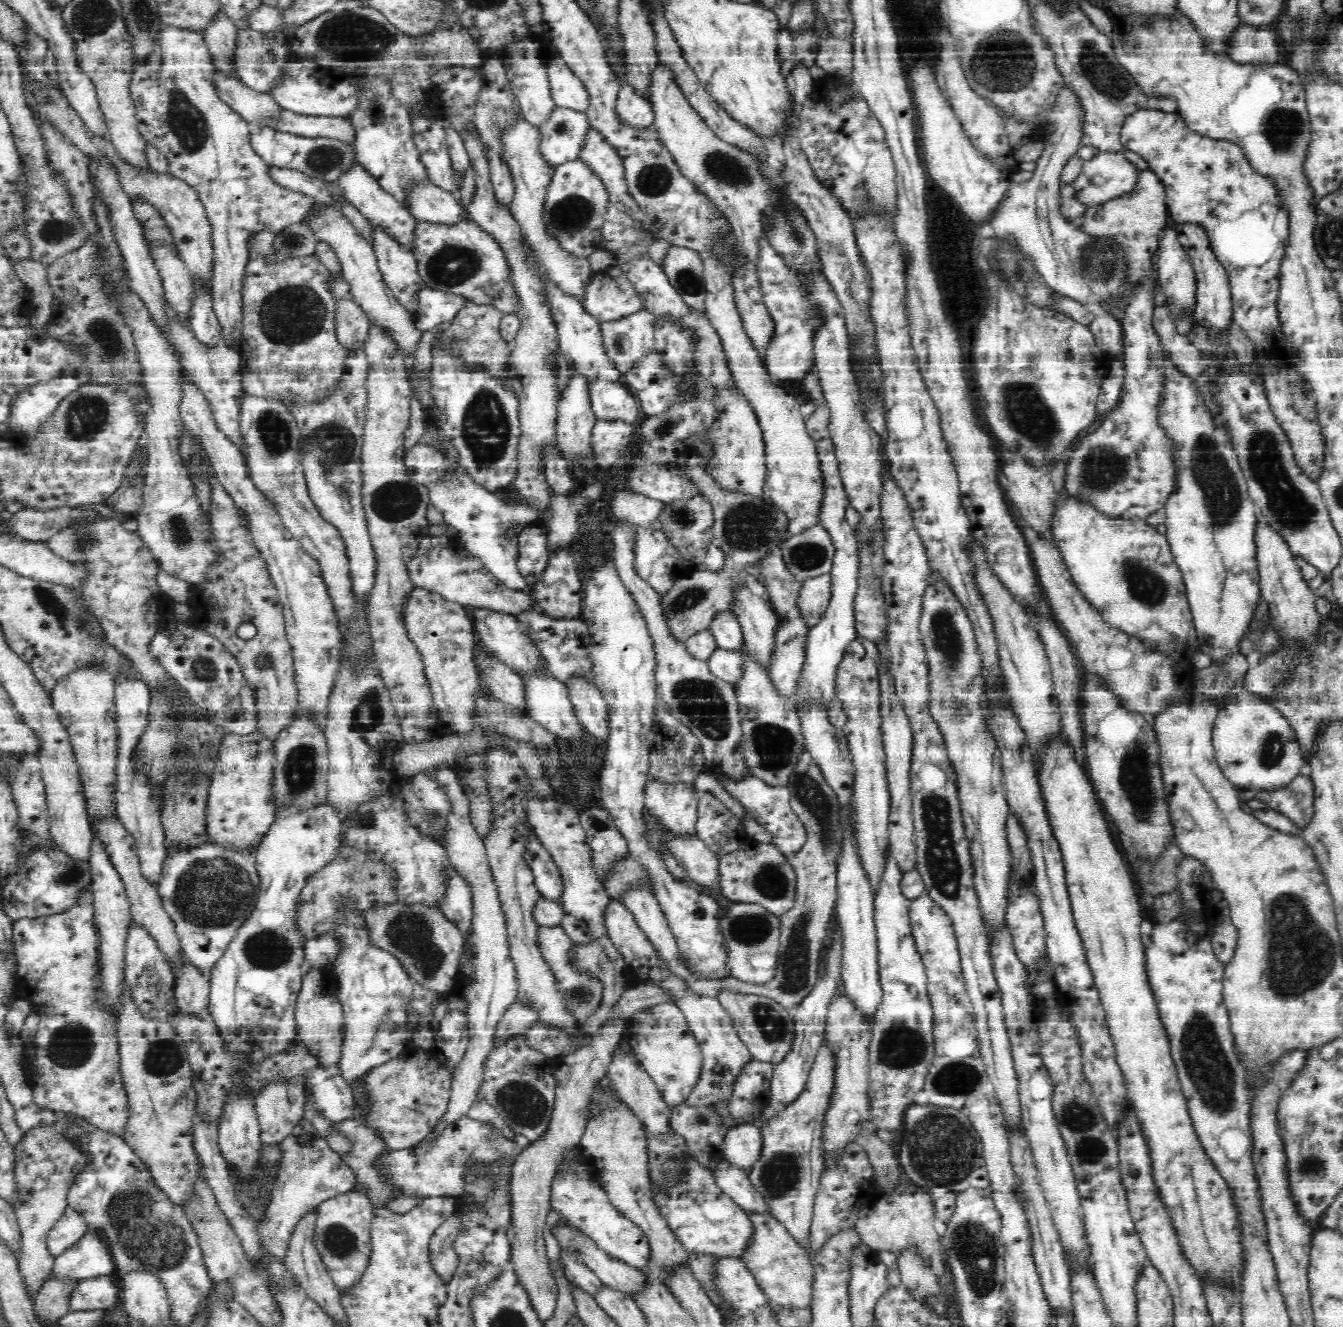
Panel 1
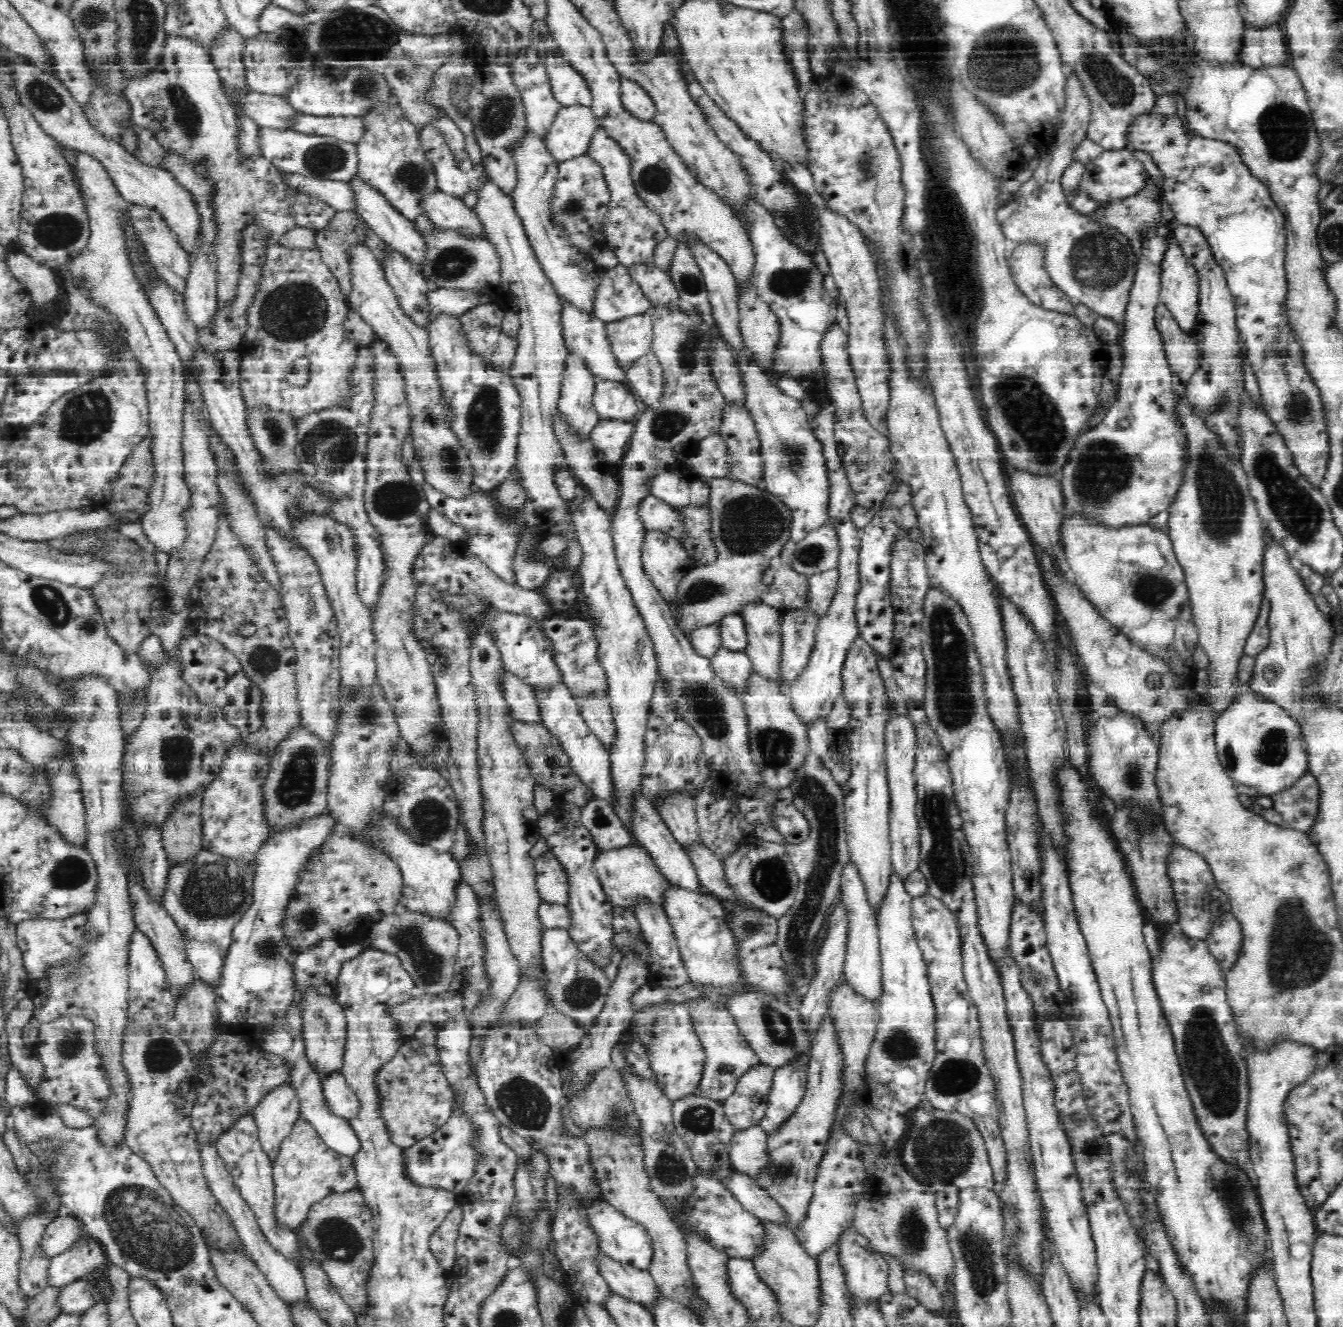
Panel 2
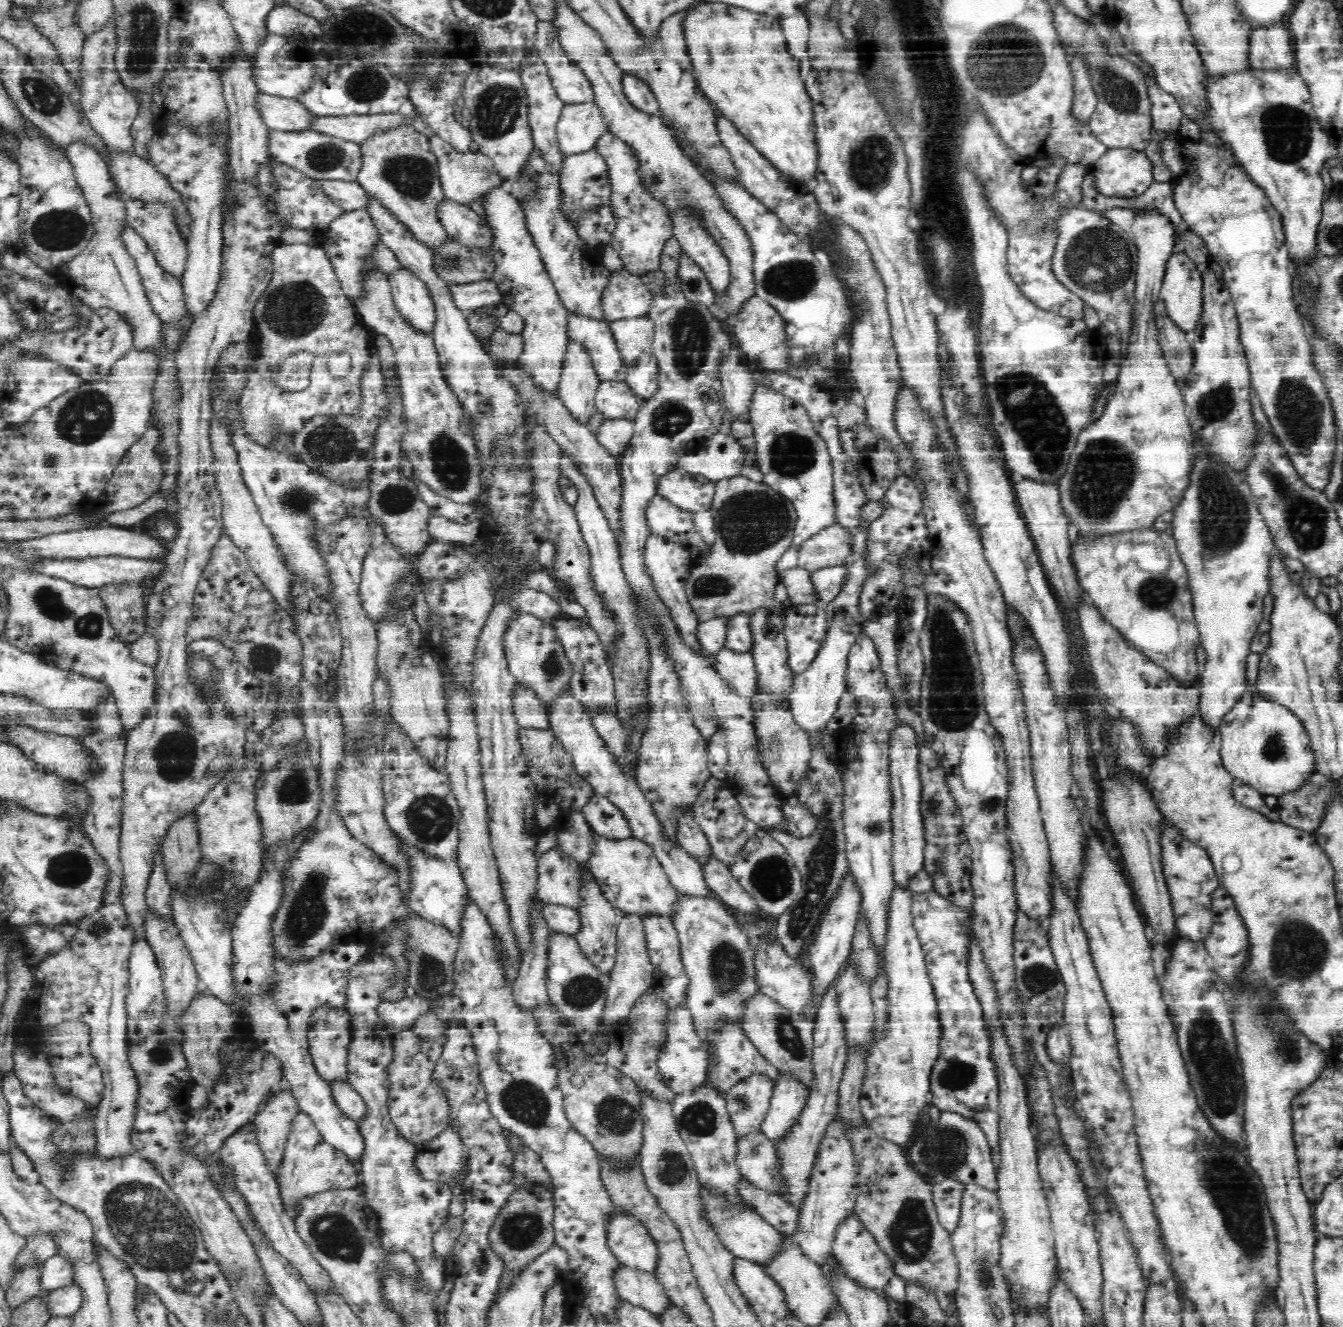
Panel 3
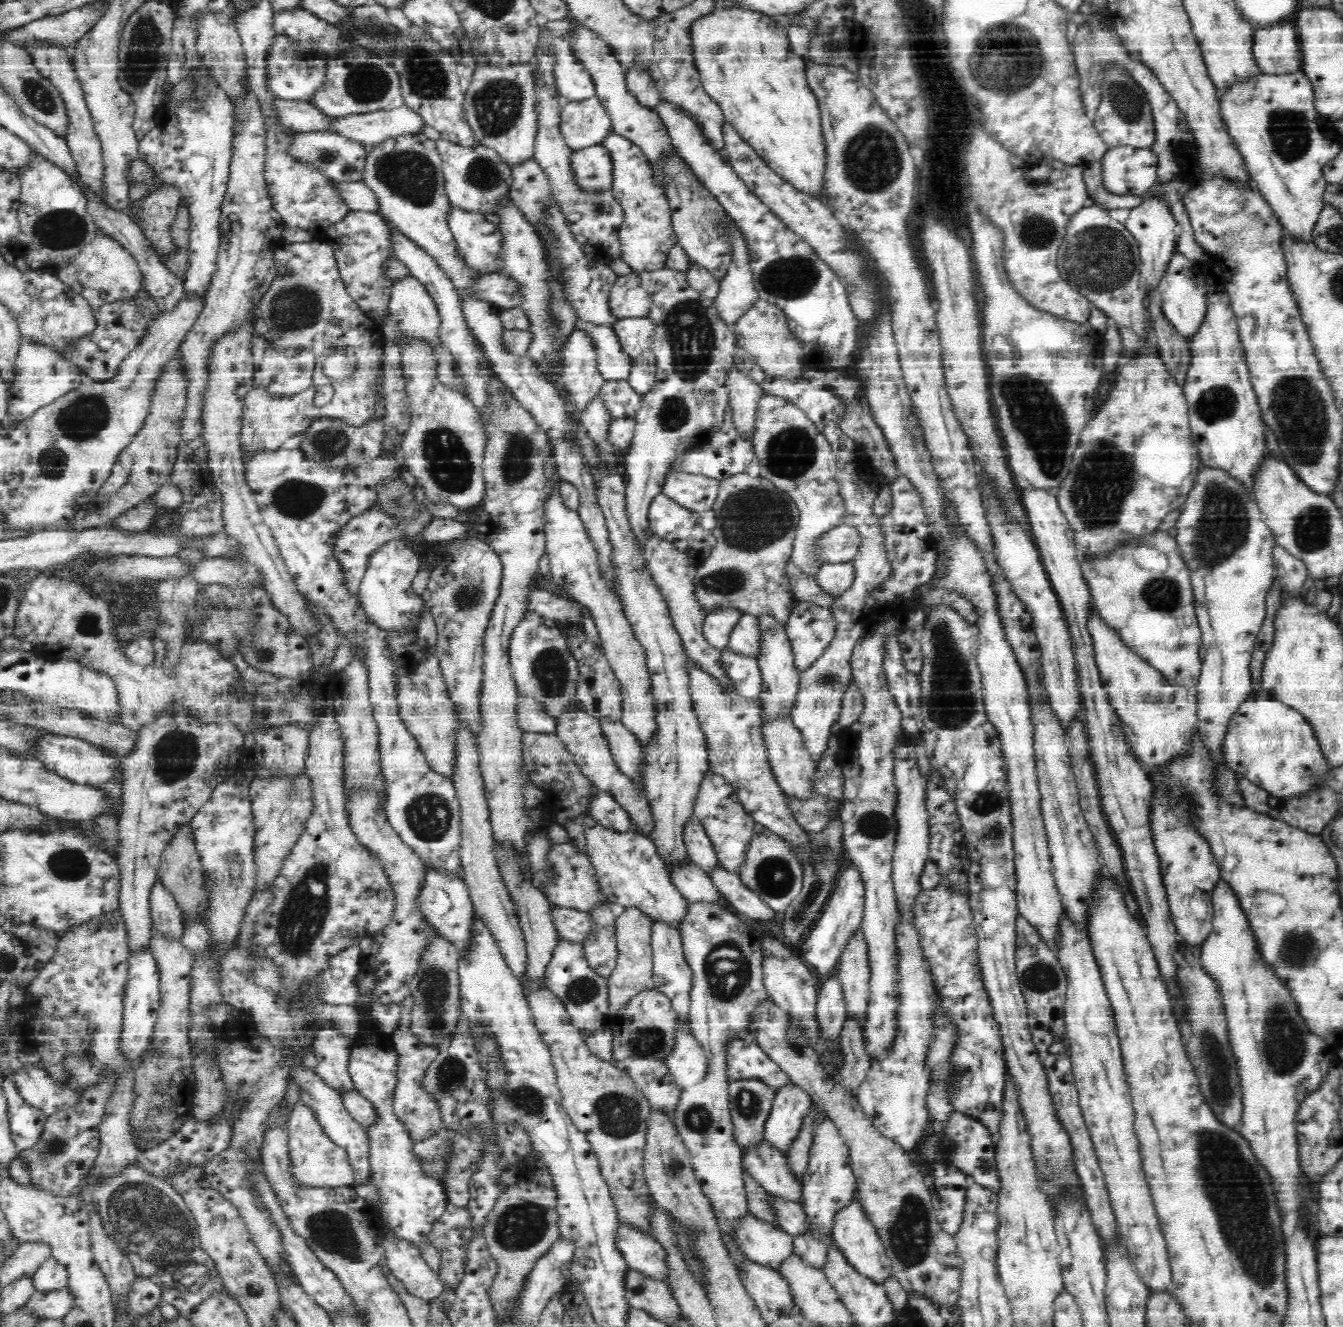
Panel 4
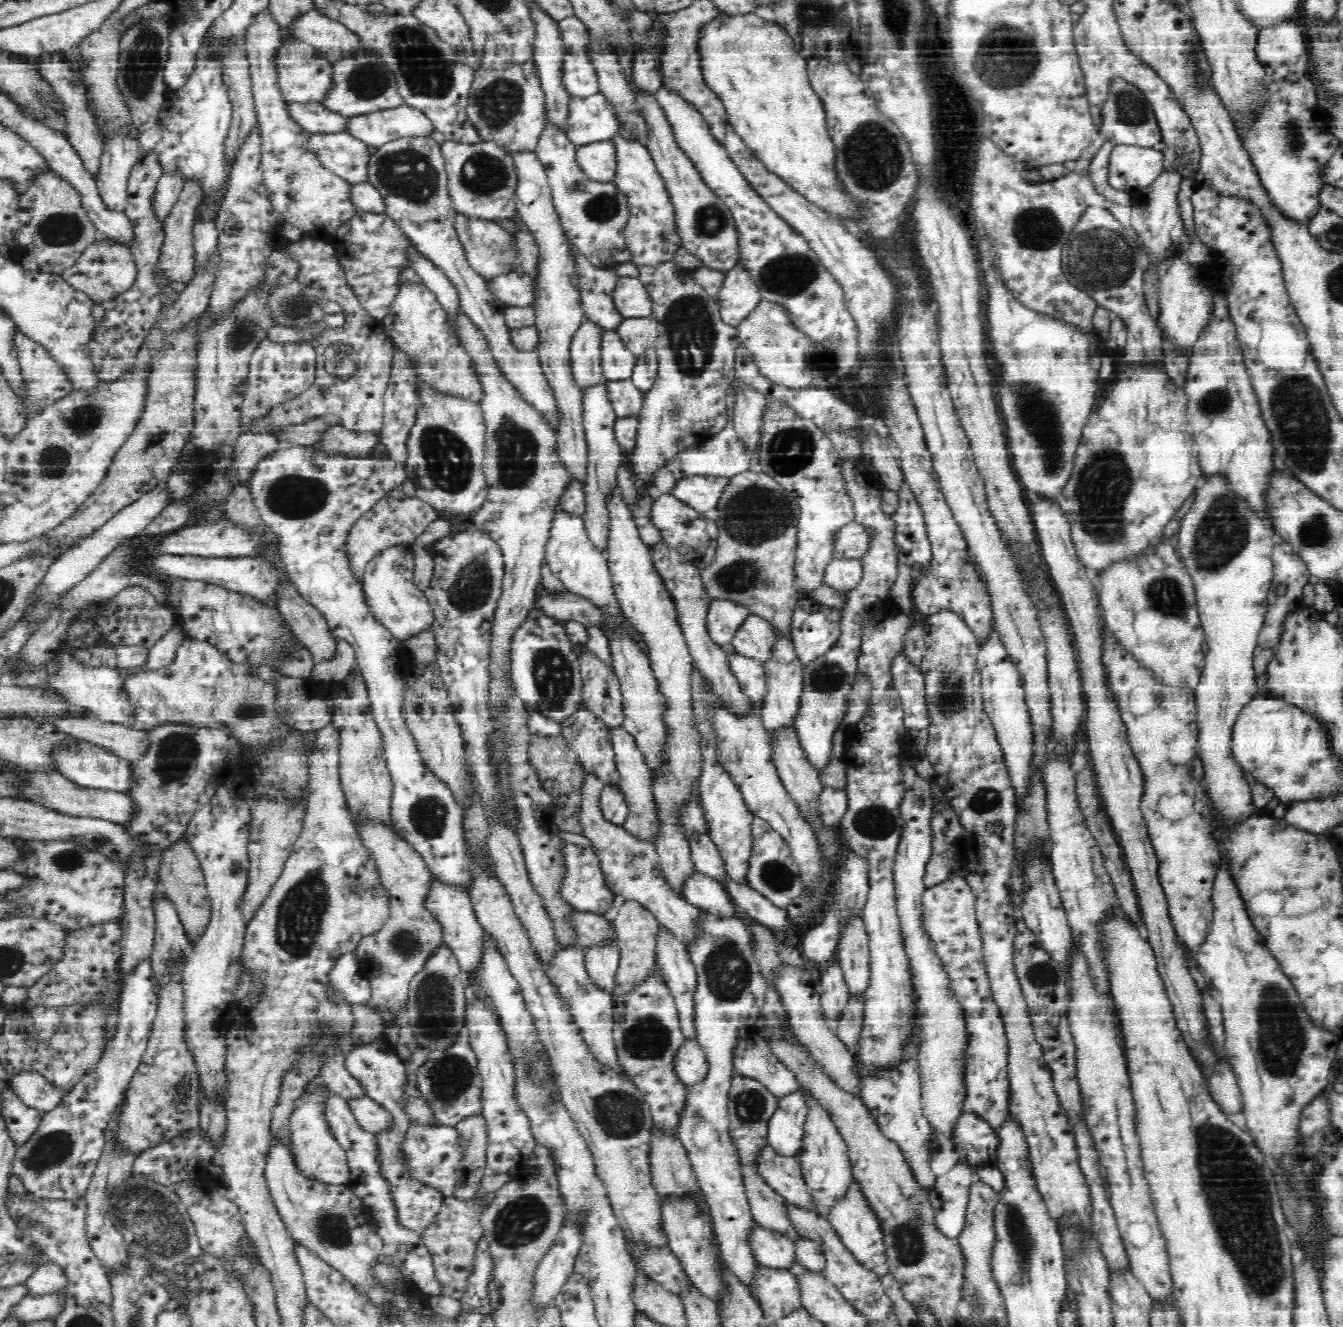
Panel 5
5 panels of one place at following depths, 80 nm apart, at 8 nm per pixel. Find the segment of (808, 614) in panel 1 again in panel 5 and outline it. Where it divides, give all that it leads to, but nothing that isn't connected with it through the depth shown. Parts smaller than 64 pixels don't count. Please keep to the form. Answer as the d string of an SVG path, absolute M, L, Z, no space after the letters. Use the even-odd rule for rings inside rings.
M838 557L829 564L825 585L851 591L861 583L864 576L864 560L858 557Z

